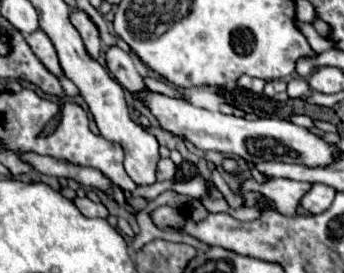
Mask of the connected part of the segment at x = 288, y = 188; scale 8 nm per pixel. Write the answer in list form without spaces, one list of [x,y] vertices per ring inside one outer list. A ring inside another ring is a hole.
[[[243,177],[239,181],[239,192],[243,194],[249,191],[262,193],[274,203],[274,207],[282,215],[296,215],[302,193],[306,193],[306,189],[312,187],[310,183],[300,183],[292,179],[270,179],[264,184],[257,183],[253,177]]]

